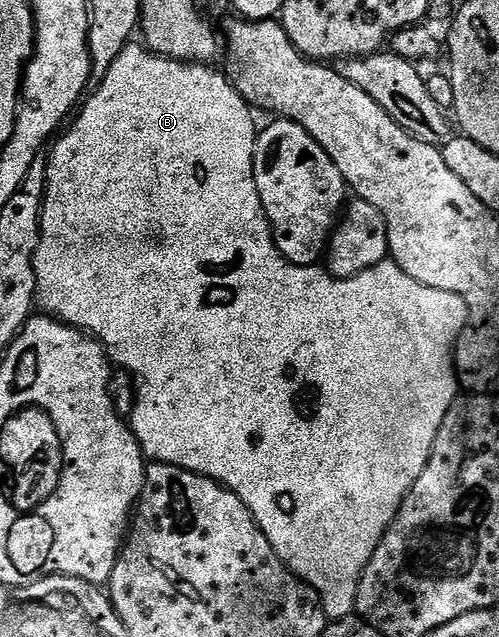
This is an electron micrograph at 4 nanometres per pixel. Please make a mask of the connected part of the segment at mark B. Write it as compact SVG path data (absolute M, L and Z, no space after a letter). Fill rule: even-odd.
M129 45L122 49L122 53L116 58L114 65L110 65L104 80L95 84L94 90L83 100L78 114L71 120L71 123L73 122L72 128L70 128L70 123L67 130L51 144L51 147L53 146L52 152L50 152L50 147L46 155L48 168L46 169L44 208L40 214L40 240L38 241L38 249L32 258L34 273L36 274L38 307L43 314L59 319L61 323L67 323L70 327L77 327L80 331L87 333L93 339L102 343L104 352L108 355L109 360L119 370L127 371L132 376L134 380L134 402L130 416L130 426L133 435L136 436L136 440L140 443L140 450L144 452L145 460L174 465L195 475L204 475L207 479L213 479L215 483L221 483L226 490L232 491L237 495L242 501L242 505L246 505L246 509L250 509L254 521L270 541L274 553L278 553L278 557L291 569L297 579L307 583L319 595L320 601L324 605L324 613L329 620L339 621L349 618L356 611L356 590L360 584L362 573L366 569L366 565L371 561L372 554L378 549L378 545L388 531L388 527L394 521L402 501L408 496L408 490L412 488L414 481L418 481L422 469L426 469L432 446L438 437L438 429L442 429L442 421L446 417L446 413L457 402L458 380L456 378L454 352L456 350L456 340L459 339L465 325L468 323L468 306L466 301L462 301L462 297L458 297L458 293L446 293L442 289L430 289L426 285L406 277L406 273L402 273L400 266L391 261L374 265L370 269L358 273L353 279L336 279L334 276L329 275L327 270L320 265L299 267L291 263L276 248L276 242L272 239L272 227L268 223L268 218L262 205L262 197L258 197L258 185L254 181L254 149L256 148L258 126L256 127L255 121L252 120L252 115L254 115L253 108L249 107L244 98L237 93L227 74L221 73L219 75L218 72L211 71L212 69L208 65L185 63L179 59L165 59L164 56L156 55L143 45L137 45L137 47Z

